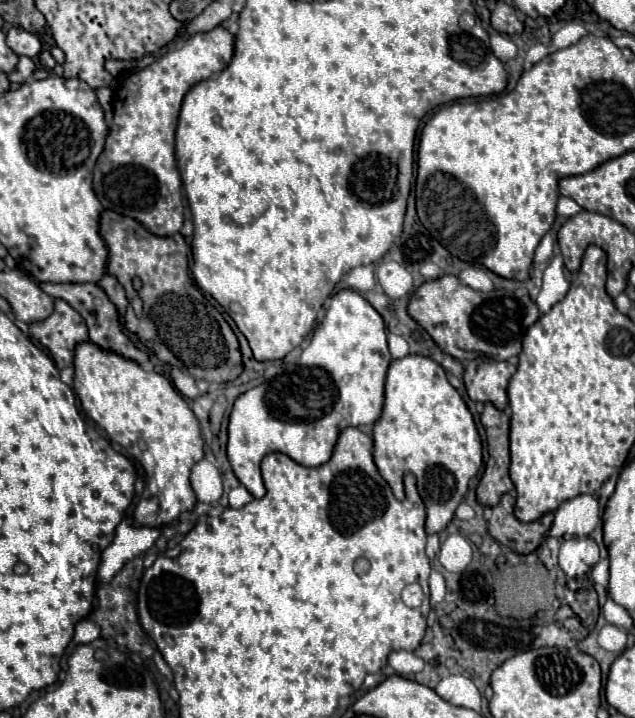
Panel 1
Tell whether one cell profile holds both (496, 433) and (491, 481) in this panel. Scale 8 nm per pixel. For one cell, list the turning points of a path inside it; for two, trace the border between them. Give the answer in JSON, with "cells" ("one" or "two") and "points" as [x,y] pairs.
{"cells":"one","points":[[499,472]]}

